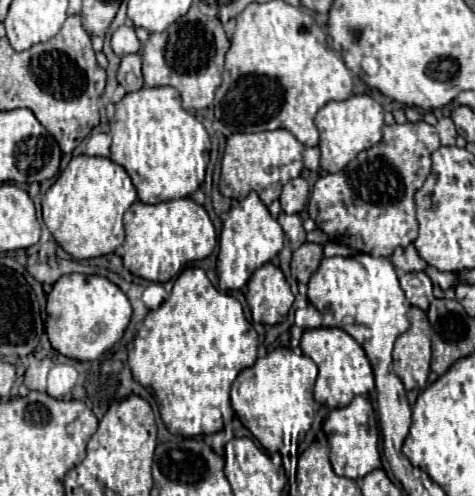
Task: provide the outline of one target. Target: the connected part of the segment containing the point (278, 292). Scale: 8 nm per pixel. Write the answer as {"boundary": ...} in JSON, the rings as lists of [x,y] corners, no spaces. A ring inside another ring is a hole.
{"boundary":[[[268,263],[256,269],[256,273],[250,277],[246,301],[250,305],[254,321],[274,325],[290,311],[294,295],[284,279],[282,269]]]}

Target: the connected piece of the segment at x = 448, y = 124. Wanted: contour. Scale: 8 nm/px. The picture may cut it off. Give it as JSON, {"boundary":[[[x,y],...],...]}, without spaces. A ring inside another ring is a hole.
{"boundary":[[[442,117],[438,121],[438,125],[436,125],[436,131],[440,135],[442,145],[454,145],[456,143],[456,135],[458,133],[456,133],[456,127],[454,127],[454,123],[452,123],[450,117]]]}

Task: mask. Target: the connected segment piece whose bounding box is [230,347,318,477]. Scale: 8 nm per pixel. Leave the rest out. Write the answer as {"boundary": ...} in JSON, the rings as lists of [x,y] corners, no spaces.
{"boundary":[[[278,347],[266,357],[258,359],[252,367],[240,371],[232,383],[232,409],[267,453],[281,454],[287,477],[292,466],[291,447],[296,442],[298,448],[302,434],[306,434],[313,423],[316,404],[312,389],[317,375],[316,363],[306,357],[300,347]]]}

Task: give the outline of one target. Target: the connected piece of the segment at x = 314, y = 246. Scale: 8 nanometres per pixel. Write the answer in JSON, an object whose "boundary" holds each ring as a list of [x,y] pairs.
{"boundary":[[[304,243],[300,245],[296,251],[294,251],[294,257],[292,257],[292,277],[298,279],[300,283],[308,283],[310,275],[318,269],[320,261],[322,261],[322,245],[318,243]]]}

